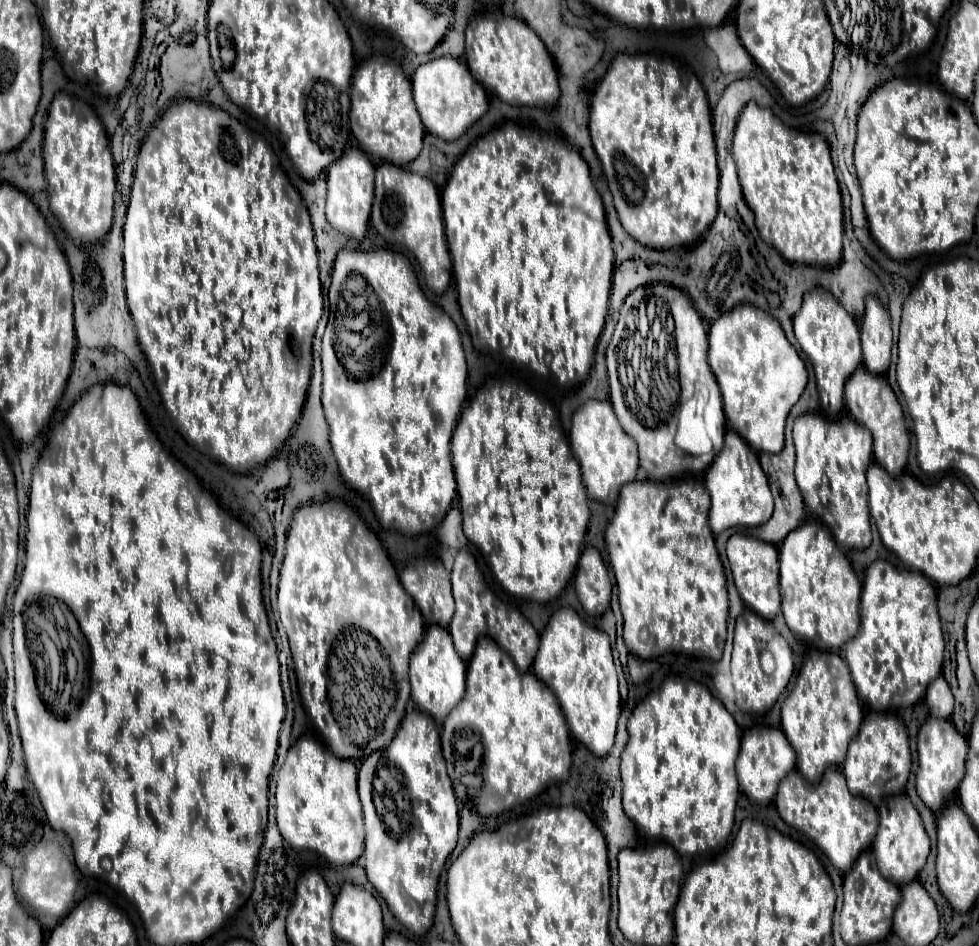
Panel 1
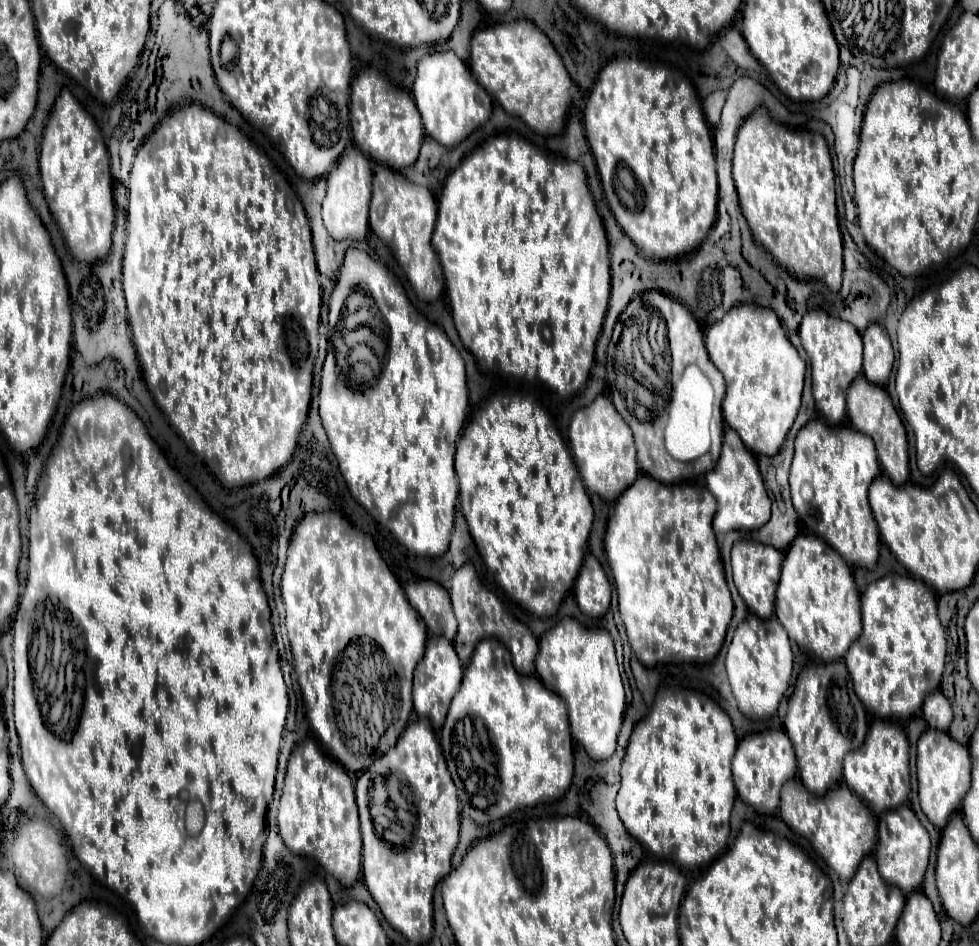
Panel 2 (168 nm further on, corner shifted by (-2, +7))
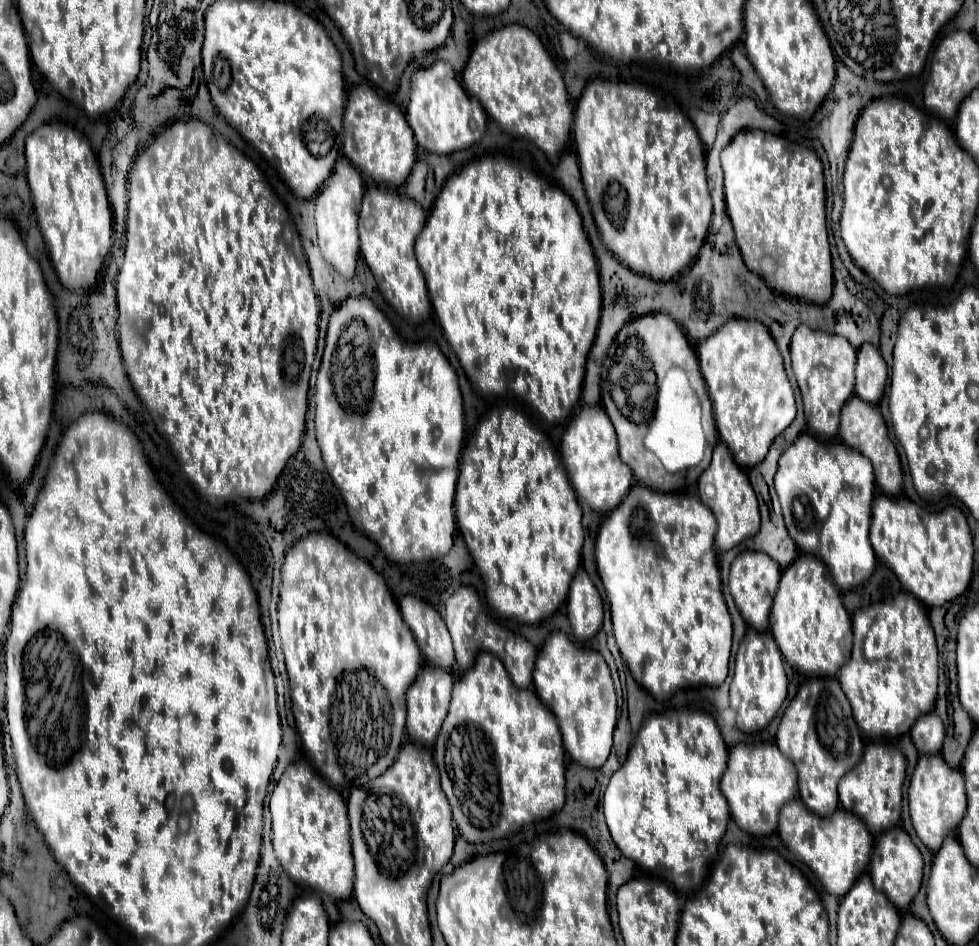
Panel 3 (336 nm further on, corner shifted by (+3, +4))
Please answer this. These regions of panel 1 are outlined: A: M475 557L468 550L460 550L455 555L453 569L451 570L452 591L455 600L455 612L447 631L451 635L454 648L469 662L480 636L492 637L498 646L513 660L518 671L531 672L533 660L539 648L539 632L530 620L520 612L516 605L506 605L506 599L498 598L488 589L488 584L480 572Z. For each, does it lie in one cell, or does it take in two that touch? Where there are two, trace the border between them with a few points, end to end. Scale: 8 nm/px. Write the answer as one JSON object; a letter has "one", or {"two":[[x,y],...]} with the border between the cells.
{"A":"one"}

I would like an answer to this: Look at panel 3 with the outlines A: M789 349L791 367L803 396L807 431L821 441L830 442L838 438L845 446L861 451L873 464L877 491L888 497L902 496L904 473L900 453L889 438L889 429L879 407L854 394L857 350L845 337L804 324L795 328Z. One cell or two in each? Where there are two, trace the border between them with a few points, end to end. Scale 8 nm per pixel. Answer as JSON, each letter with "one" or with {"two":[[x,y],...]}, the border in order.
{"A":{"two":[[854,395],[840,409],[838,437]]}}

